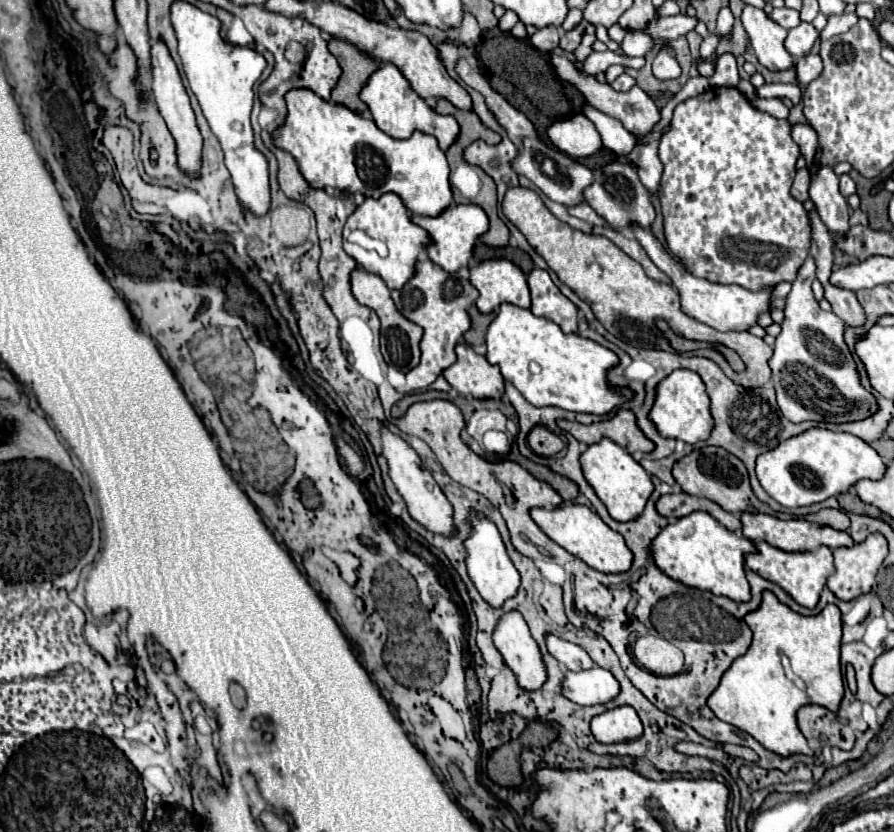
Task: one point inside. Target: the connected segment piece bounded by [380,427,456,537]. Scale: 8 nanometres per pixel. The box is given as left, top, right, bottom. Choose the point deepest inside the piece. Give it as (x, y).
(426, 503)

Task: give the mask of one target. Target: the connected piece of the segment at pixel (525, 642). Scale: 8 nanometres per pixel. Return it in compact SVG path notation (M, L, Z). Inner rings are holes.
M518 611L504 613L492 633L496 649L502 653L506 665L516 673L522 689L540 689L546 681L546 667L536 641L524 617Z

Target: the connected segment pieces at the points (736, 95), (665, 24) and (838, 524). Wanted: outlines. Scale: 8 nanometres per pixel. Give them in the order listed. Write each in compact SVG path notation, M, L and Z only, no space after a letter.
M710 87L708 91L680 103L674 109L674 117L672 117L670 125L672 125L672 129L662 135L660 147L658 147L658 155L660 155L660 161L664 165L660 203L662 203L662 213L664 213L664 233L666 233L666 241L668 241L668 251L674 257L680 257L690 273L694 273L696 277L708 279L712 283L724 283L724 285L734 283L734 285L740 285L740 287L750 289L750 291L774 287L782 281L792 283L796 279L800 265L808 257L812 231L810 231L810 225L808 225L806 209L802 207L800 201L796 201L790 195L792 177L796 175L796 161L800 157L800 149L792 141L792 135L790 135L792 125L788 123L788 119L776 119L776 117L772 117L764 111L758 111L736 87Z
M690 15L660 17L648 25L646 33L650 33L654 39L678 39L684 37L688 31L694 31L696 25L698 25L698 17L690 17Z
M822 509L822 527L824 525L838 531L848 531L850 519L842 509Z

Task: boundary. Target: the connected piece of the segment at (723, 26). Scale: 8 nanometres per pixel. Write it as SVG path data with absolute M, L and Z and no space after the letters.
M724 7L718 15L718 23L716 23L716 37L720 39L730 39L730 33L732 33L732 25L734 25L734 17L730 13L728 7Z

